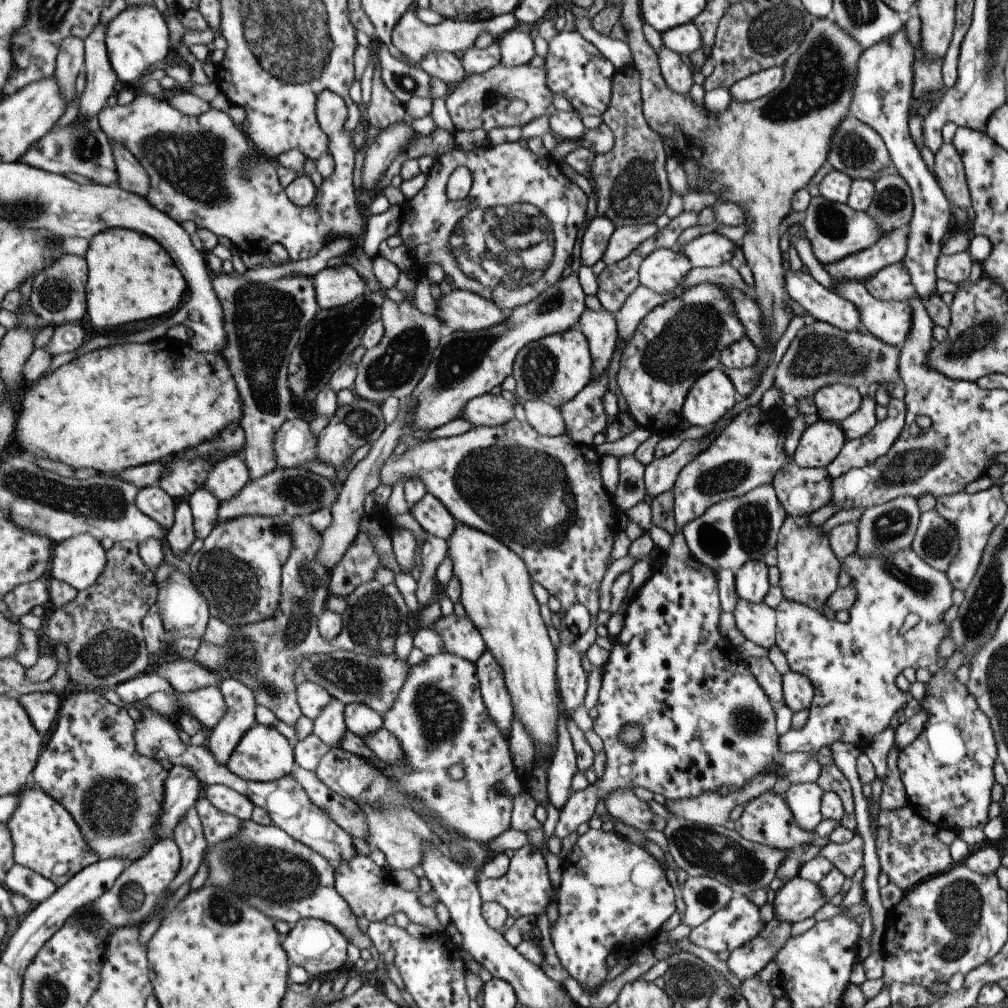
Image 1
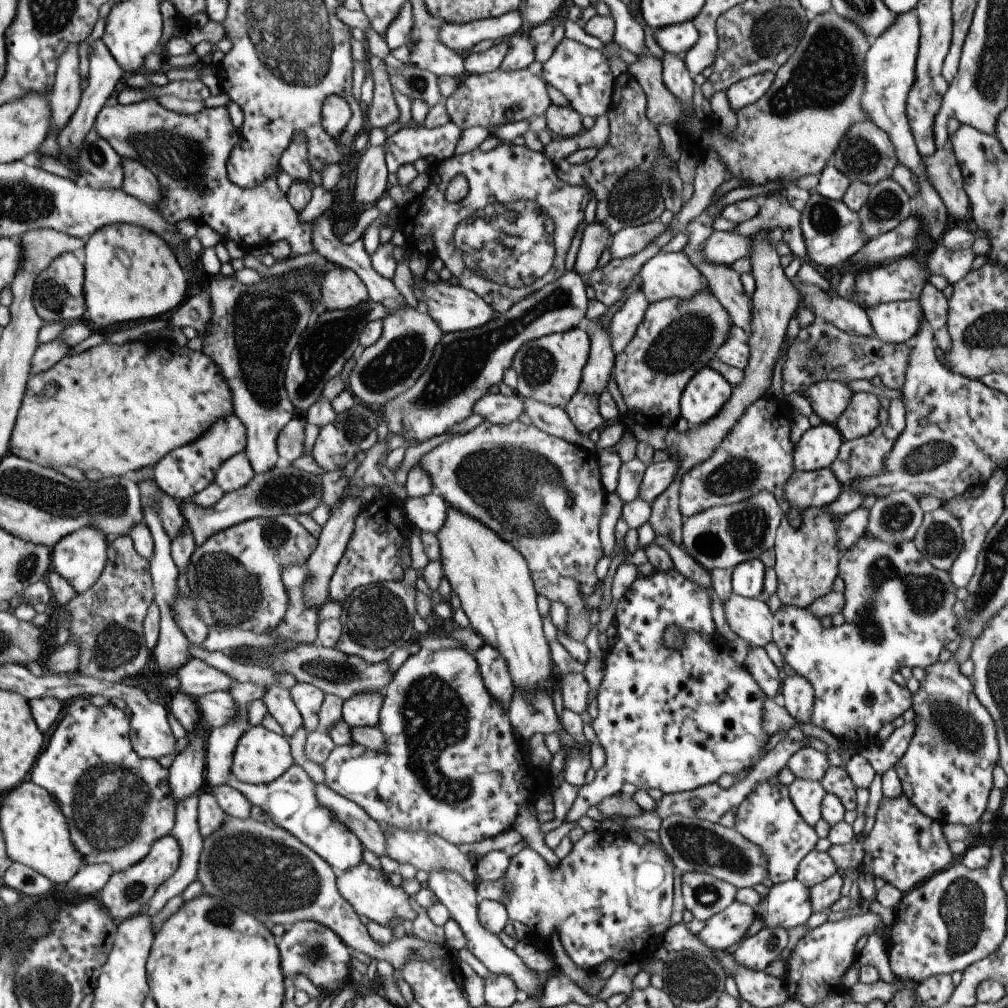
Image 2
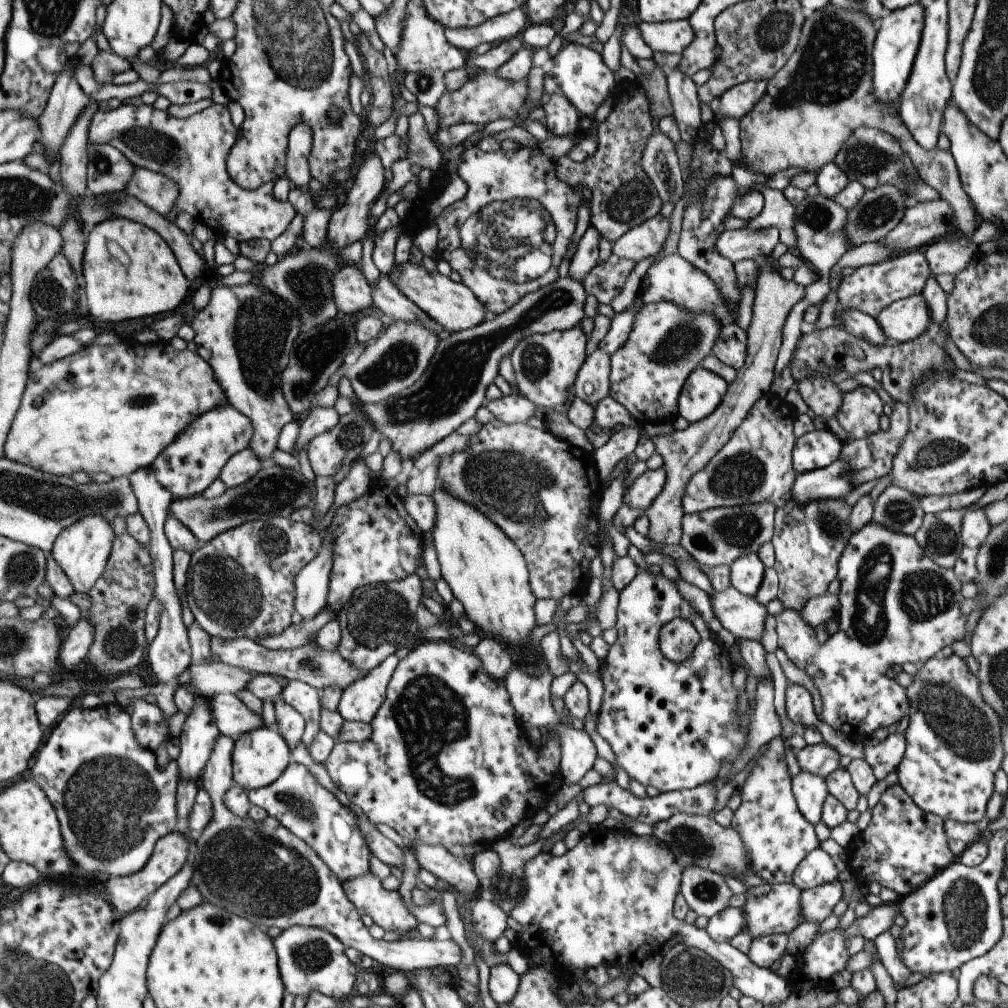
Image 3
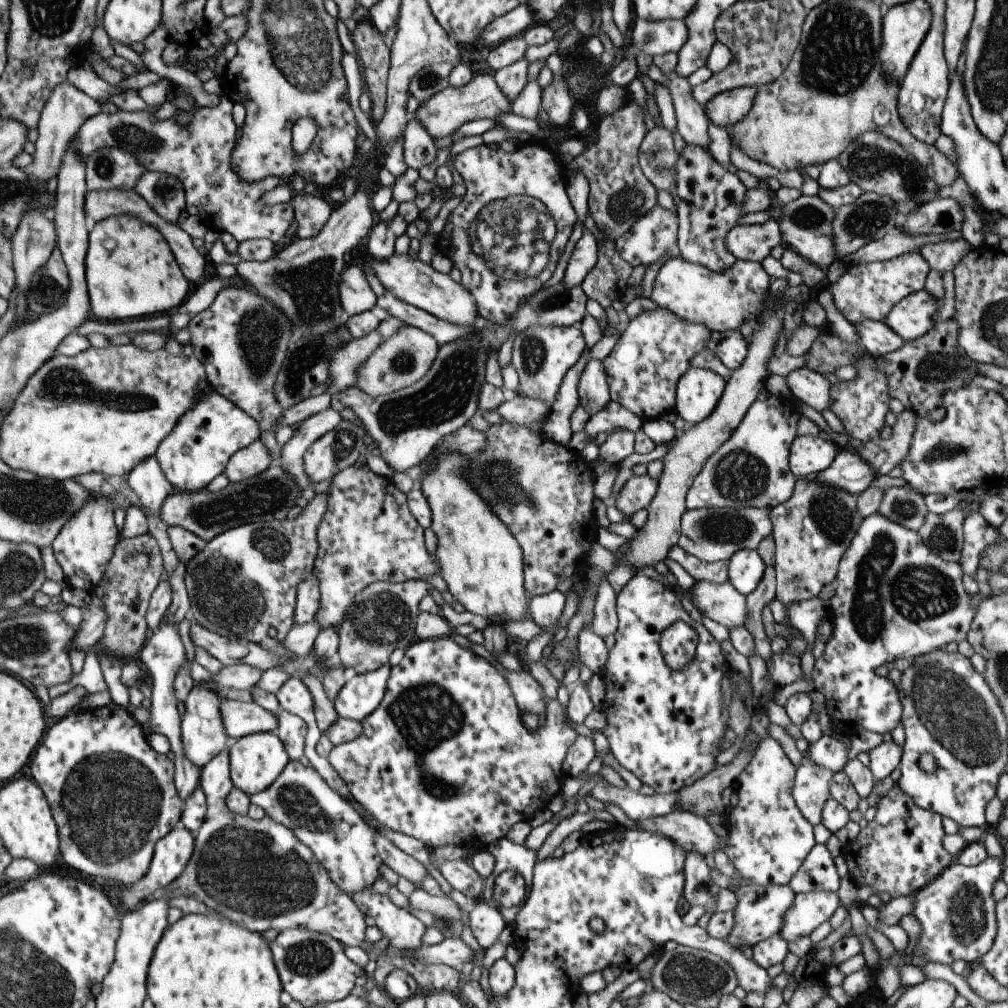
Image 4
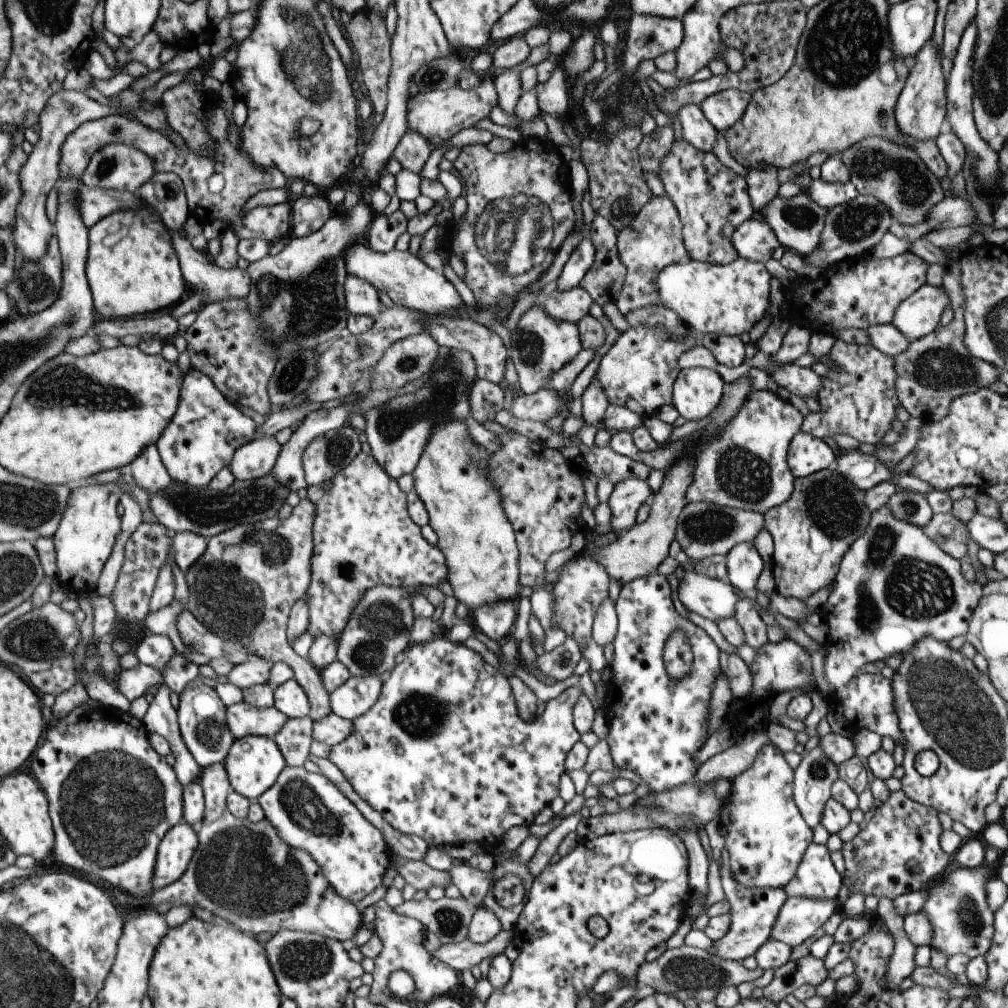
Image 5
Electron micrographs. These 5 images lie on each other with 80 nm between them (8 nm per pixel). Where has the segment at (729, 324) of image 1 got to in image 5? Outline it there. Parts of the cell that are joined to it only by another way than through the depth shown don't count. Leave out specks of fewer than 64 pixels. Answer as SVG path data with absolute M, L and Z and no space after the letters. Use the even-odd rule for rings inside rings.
M639 325L635 328L629 327L625 333L617 336L617 340L615 340L615 342L610 346L607 352L601 357L600 364L597 367L594 375L592 376L592 380L594 379L596 381L596 384L601 387L601 390L603 391L603 394L606 396L606 399L608 400L609 405L622 406L622 407L625 406L631 412L638 414L640 418L651 416L655 414L655 412L657 412L659 407L662 407L663 405L672 404L672 386L676 380L676 376L678 375L678 372L681 370L678 367L678 364L676 362L678 361L679 357L683 356L685 351L688 351L693 345L698 344L697 342L698 334L697 332L695 332L695 330L693 331L695 335L693 335L692 337L687 337L687 338L684 338L684 340L681 340L681 342L676 342L668 339L669 334L665 333L666 331L663 330L662 327L656 330L654 329L654 327L652 326L649 327L648 325Z

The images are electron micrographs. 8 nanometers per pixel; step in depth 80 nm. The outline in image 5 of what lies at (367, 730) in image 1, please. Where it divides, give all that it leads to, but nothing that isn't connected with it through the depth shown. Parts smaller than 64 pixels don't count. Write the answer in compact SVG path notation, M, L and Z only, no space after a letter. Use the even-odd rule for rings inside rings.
M349 677L328 694L330 712L352 721L373 706L381 685L379 677Z

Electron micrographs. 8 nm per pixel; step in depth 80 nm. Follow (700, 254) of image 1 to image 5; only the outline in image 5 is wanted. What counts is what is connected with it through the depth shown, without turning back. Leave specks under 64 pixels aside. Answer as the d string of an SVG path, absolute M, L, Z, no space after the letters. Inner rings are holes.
M756 219L744 220L731 234L731 244L739 257L764 263L779 248L772 228Z

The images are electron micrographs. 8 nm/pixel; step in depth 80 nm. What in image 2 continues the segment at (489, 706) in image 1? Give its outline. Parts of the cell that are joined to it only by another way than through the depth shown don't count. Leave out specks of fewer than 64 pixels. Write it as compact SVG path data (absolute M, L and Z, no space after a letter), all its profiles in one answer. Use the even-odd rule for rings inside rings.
M483 643L472 657L477 663L487 692L506 709L514 690L506 660L490 644Z

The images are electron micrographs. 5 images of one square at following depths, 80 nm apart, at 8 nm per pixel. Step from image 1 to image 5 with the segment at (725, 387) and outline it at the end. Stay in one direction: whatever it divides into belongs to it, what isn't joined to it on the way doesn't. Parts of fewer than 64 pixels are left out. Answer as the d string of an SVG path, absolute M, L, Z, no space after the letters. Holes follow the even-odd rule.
M705 367L681 369L672 386L672 404L688 420L711 414L725 392L725 383L716 371Z

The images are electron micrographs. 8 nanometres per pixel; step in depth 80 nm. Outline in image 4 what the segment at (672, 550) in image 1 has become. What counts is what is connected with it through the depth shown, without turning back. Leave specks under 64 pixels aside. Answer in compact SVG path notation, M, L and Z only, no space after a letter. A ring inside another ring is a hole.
M637 572L616 594L616 617L618 620L613 634L614 644L608 652L602 672L605 700L599 712L606 716L603 734L609 750L617 762L627 769L641 784L651 786L659 794L676 793L680 788L699 780L714 768L714 758L719 753L717 746L723 736L726 723L721 722L721 692L719 680L727 676L728 664L721 656L719 644L701 625L693 621L683 610L679 598L673 590L666 588L660 581ZM675 621L688 624L697 635L693 658L680 671L672 671L662 659L658 640L662 630ZM826 732L821 735L821 738L811 743L808 759L817 766L836 773L841 771L843 765L848 761L847 749L841 740Z

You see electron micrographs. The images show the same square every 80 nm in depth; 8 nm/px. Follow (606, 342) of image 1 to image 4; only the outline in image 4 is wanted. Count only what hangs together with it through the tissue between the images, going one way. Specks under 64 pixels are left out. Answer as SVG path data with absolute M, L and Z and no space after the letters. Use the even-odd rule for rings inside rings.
M600 360L587 361L581 371L576 391L578 404L592 417L609 401L606 374Z

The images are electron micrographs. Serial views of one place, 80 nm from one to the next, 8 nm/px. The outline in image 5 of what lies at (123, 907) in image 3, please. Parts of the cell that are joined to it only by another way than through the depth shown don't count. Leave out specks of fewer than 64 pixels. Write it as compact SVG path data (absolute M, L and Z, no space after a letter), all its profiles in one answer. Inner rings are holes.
M185 821L174 824L159 841L150 882L152 891L175 882L187 868L198 845L195 828Z

